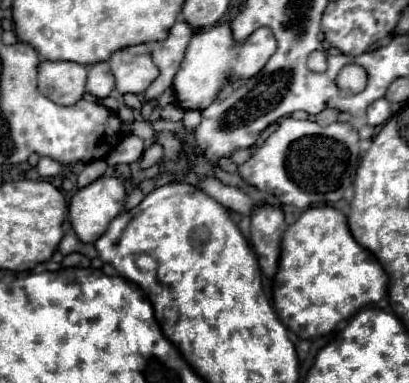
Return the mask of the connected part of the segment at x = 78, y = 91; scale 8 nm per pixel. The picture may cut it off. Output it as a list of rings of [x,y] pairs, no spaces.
[[[42,60],[38,66],[38,90],[56,104],[76,104],[84,94],[86,66],[76,62]]]

